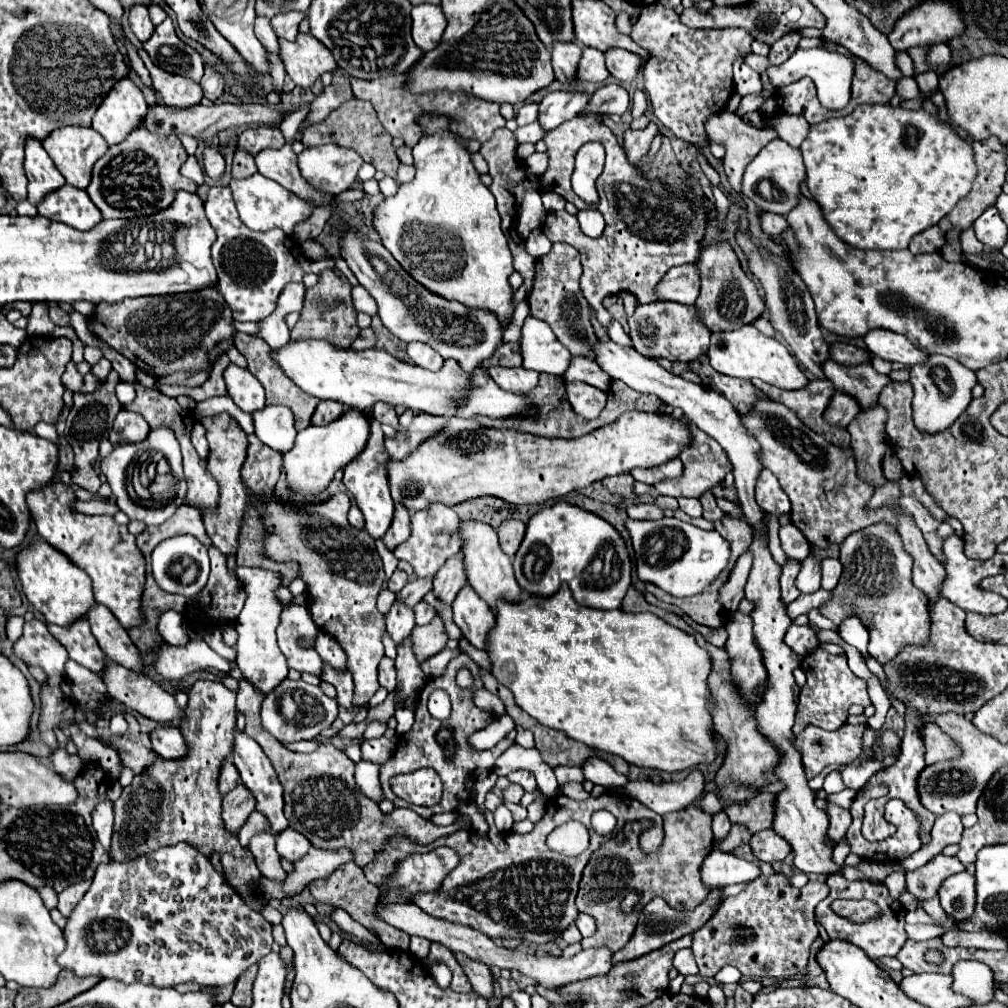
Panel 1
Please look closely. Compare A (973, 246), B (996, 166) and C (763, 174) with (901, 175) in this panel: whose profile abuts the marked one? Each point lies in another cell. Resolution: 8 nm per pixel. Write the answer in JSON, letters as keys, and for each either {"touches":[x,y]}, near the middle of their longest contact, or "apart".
{"A":"apart","B":{"touches":[971,184]},"C":{"touches":[803,161]}}

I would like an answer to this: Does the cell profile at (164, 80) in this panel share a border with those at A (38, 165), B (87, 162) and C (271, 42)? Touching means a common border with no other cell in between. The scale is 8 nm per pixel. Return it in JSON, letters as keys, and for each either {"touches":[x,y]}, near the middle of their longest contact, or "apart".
{"A":"apart","B":"apart","C":"apart"}

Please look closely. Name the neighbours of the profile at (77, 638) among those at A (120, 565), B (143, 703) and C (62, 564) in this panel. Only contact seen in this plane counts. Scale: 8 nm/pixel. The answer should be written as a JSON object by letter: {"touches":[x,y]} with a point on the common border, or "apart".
{"A":"apart","B":{"touches":[103,666]},"C":{"touches":[66,625]}}

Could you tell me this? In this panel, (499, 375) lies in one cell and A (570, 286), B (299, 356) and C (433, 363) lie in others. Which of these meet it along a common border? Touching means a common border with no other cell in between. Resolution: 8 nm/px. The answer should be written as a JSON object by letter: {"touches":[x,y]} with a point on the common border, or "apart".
{"A":"apart","B":{"touches":[500,386]},"C":"apart"}

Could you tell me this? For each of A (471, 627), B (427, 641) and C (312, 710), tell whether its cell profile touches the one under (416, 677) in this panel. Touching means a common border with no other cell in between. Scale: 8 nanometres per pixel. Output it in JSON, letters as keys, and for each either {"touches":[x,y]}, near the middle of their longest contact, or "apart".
{"A":"apart","B":{"touches":[412,653]},"C":"apart"}

